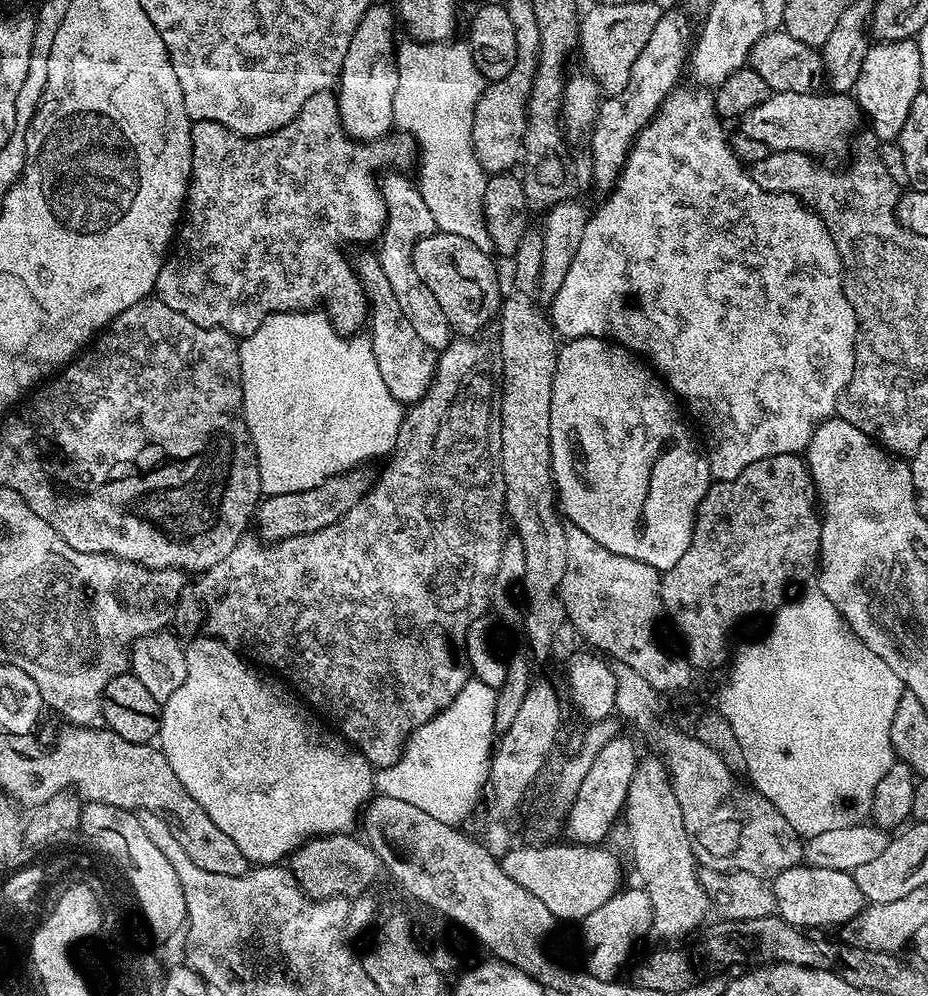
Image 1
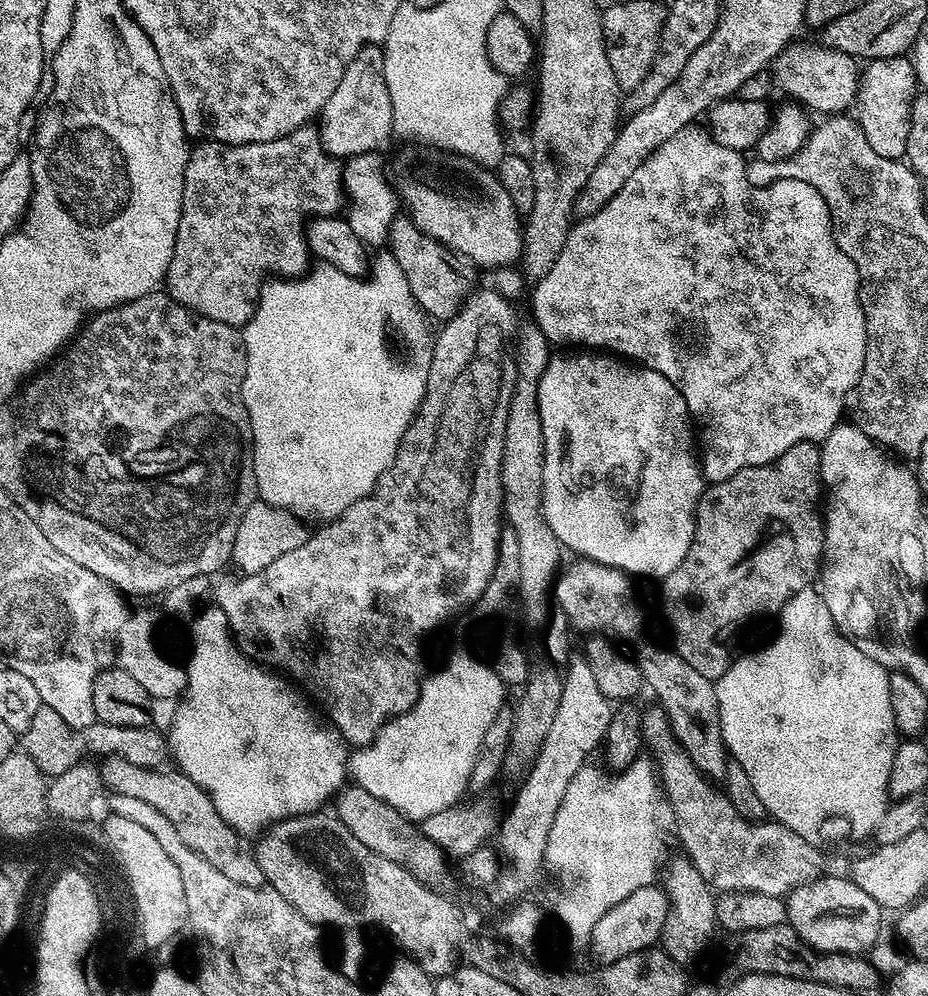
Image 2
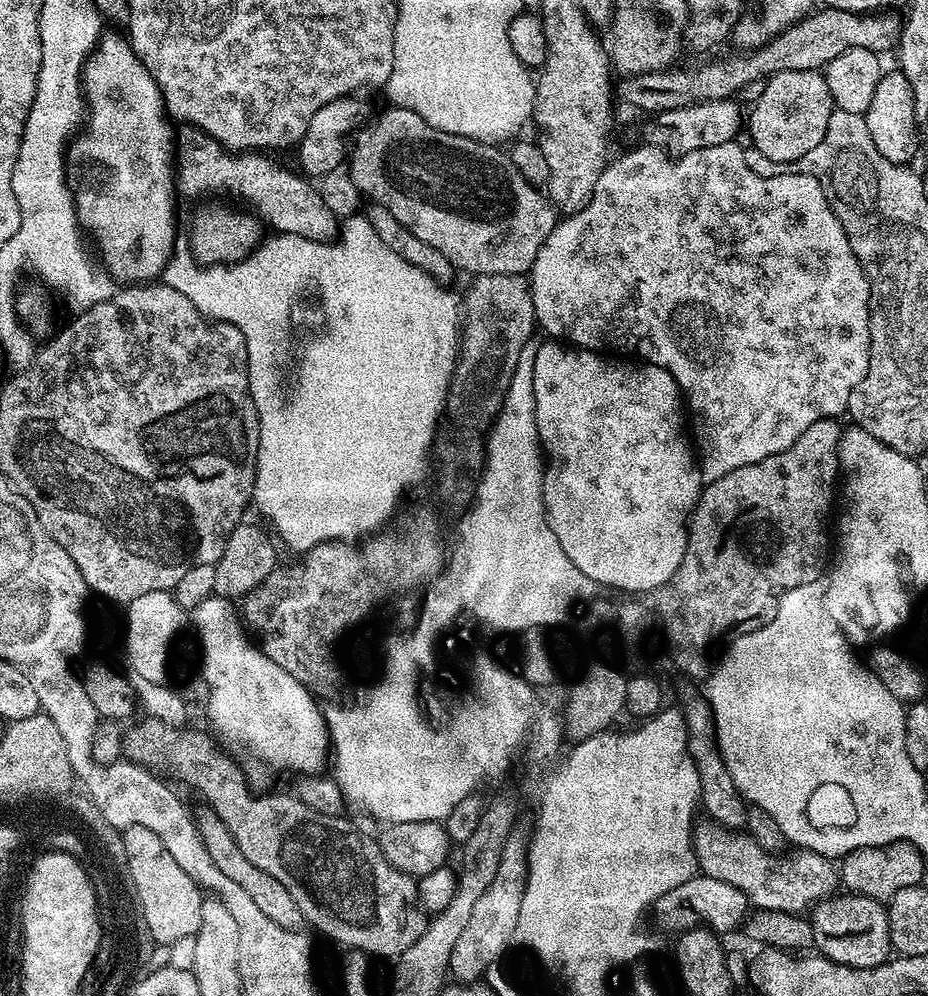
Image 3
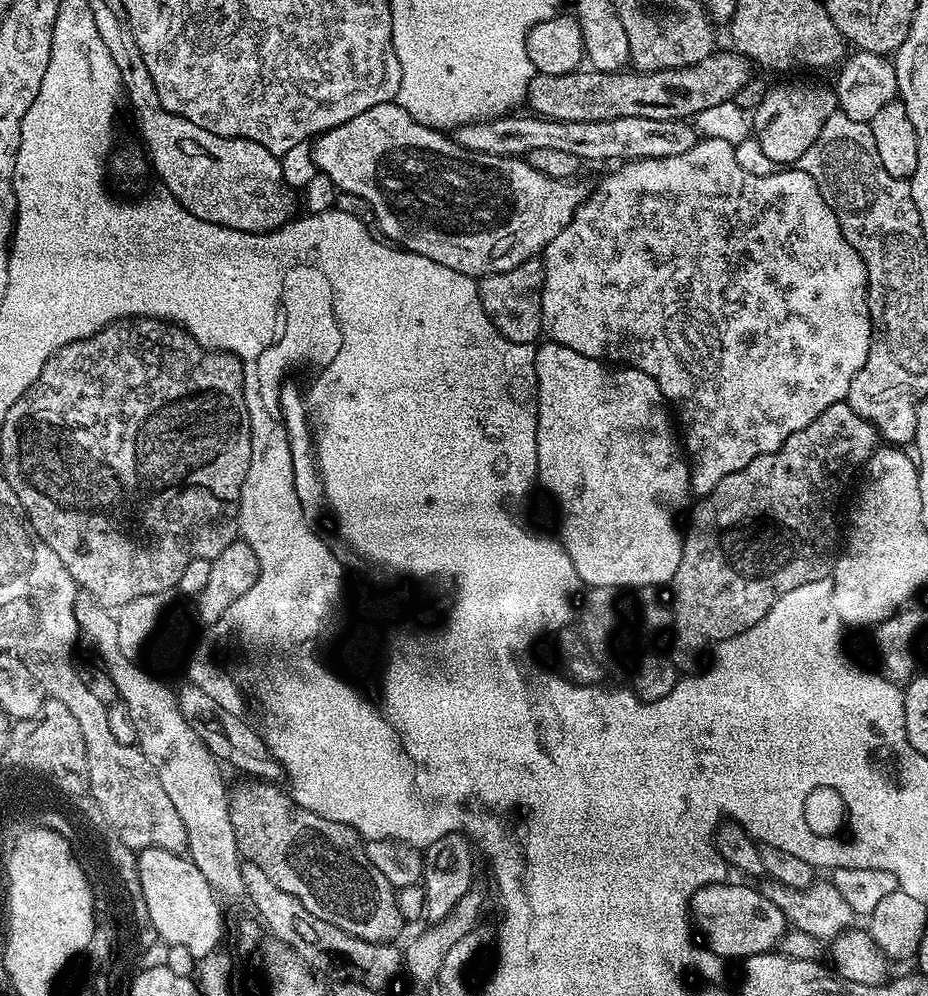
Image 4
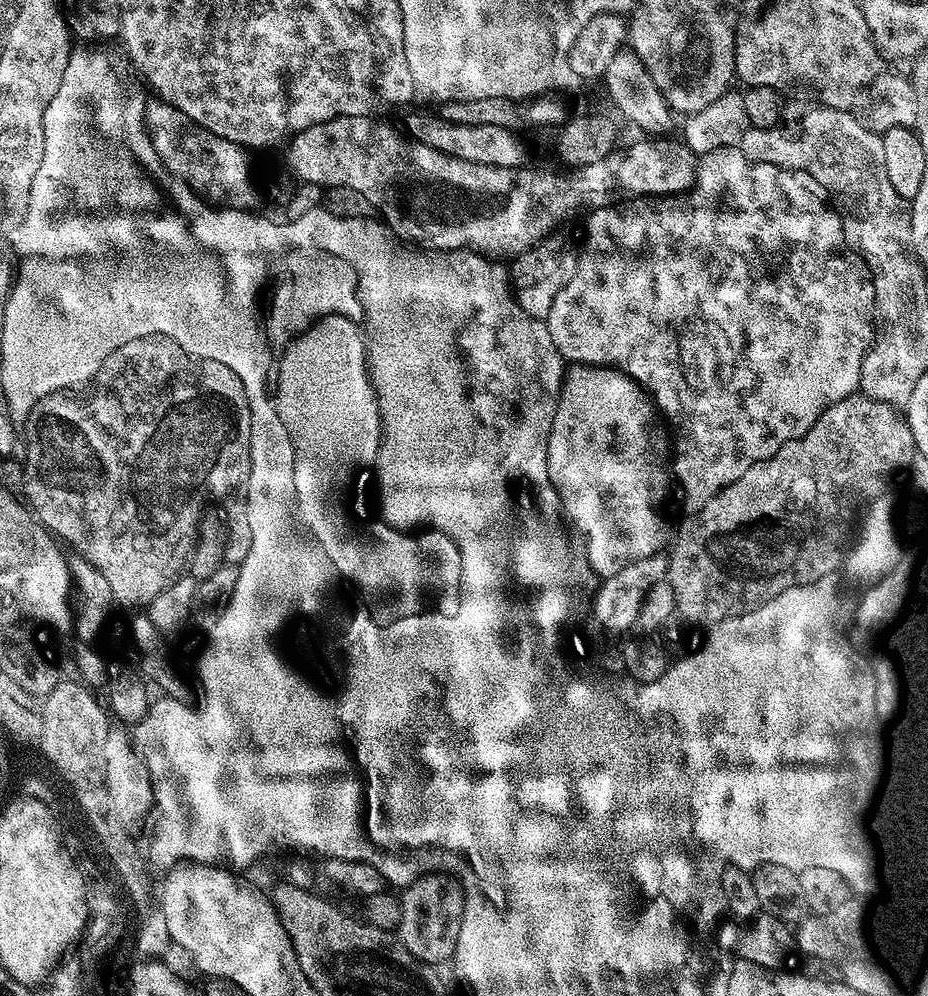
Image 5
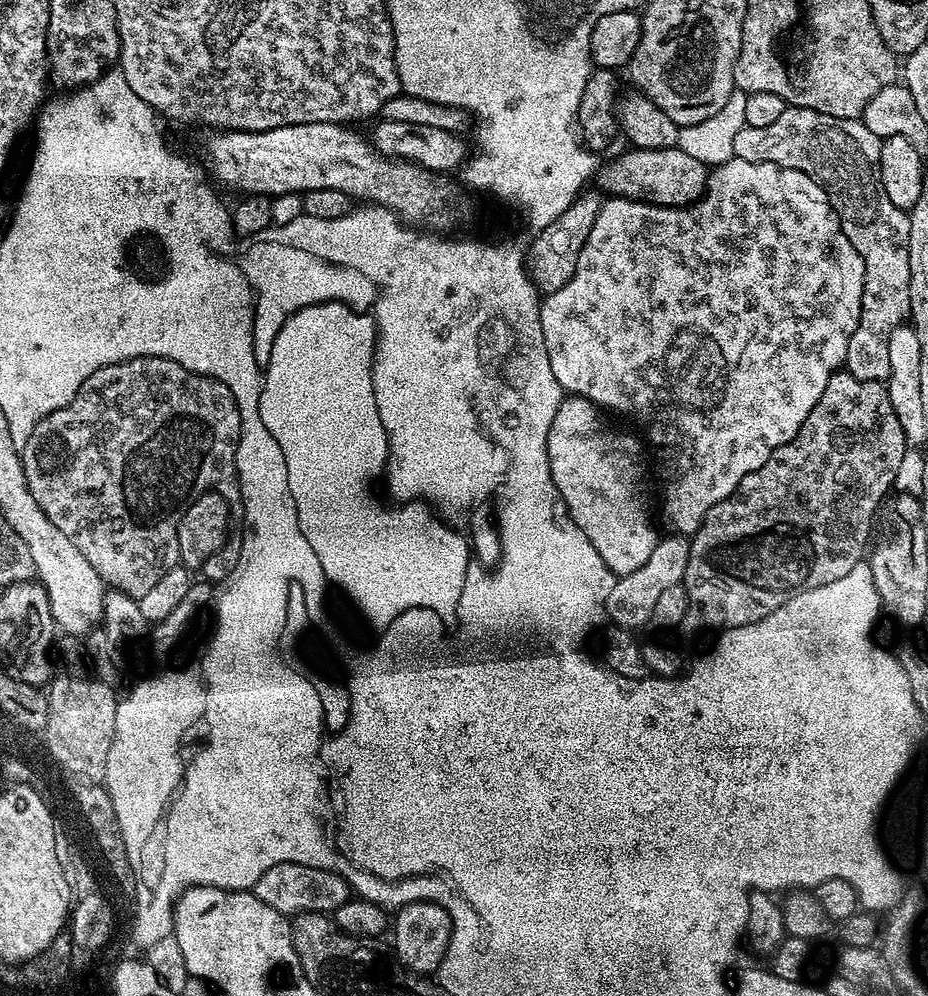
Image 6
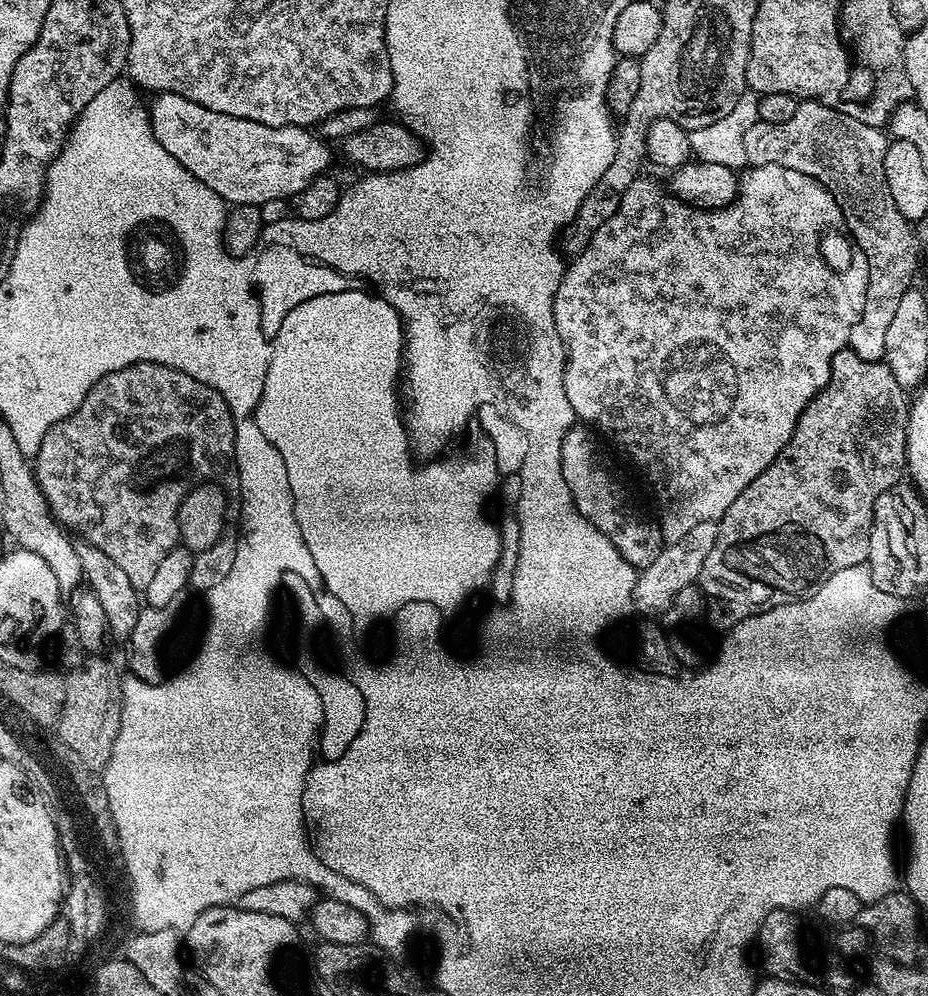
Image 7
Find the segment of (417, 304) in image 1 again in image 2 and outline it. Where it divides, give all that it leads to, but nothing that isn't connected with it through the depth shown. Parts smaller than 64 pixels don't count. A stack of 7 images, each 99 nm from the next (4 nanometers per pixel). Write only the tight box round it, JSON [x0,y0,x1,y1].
[341,151,400,247]

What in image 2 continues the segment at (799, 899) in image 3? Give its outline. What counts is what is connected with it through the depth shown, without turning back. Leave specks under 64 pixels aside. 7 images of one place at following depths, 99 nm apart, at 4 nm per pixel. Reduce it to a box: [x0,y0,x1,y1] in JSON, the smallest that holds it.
[641,704,826,898]

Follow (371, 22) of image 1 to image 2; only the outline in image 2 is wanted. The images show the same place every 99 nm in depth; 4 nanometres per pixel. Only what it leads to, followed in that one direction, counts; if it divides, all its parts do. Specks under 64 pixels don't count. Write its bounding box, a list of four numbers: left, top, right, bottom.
[318,46,393,160]

